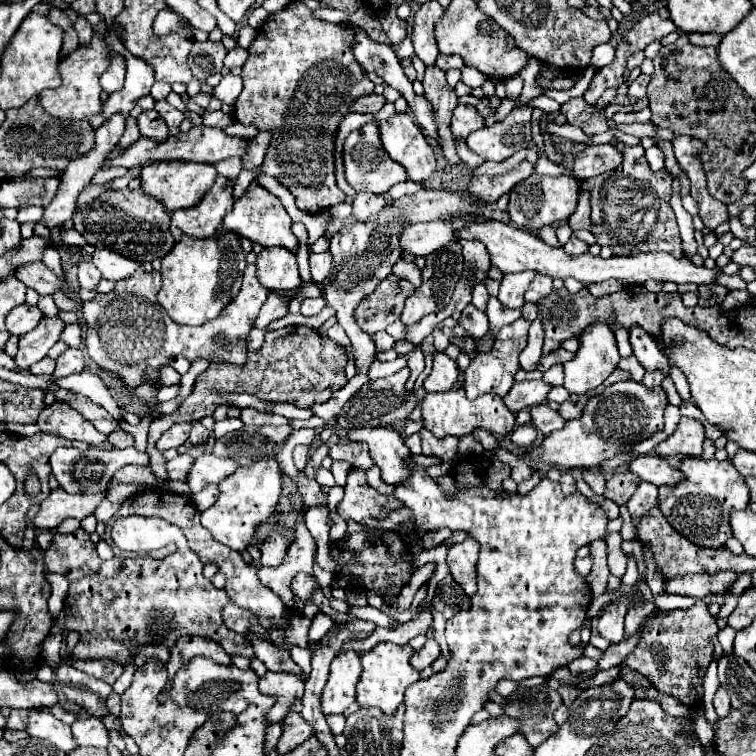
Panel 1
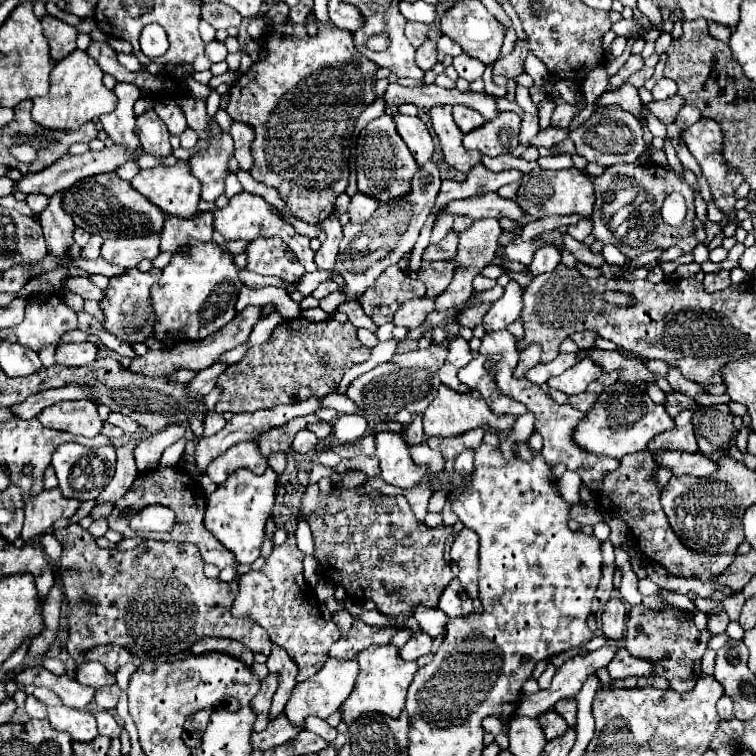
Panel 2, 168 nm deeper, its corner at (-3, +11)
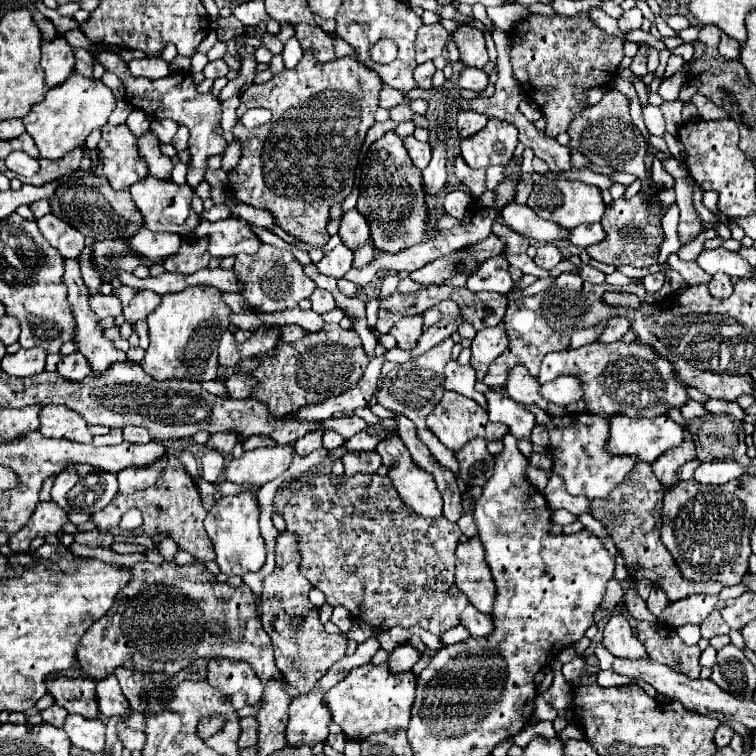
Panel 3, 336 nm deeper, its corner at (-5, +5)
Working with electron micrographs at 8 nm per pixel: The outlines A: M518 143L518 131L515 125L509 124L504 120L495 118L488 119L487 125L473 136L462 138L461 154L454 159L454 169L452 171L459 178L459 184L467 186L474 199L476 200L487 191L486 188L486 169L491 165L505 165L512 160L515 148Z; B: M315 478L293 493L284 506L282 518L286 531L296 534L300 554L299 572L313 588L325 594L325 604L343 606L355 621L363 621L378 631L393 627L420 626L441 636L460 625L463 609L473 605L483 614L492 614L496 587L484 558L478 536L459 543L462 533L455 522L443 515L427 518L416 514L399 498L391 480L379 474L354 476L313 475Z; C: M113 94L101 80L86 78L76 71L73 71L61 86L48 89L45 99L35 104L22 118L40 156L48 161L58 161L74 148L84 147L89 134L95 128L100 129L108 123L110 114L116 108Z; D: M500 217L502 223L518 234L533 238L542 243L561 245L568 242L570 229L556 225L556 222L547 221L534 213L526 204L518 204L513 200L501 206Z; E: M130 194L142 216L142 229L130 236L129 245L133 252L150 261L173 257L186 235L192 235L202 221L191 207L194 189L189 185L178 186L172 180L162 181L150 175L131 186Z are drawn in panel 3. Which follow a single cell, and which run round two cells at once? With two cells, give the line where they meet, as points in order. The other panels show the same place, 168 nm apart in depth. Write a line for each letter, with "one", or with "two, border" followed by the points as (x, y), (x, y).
A: two, border (461, 155), (461, 158), (472, 168), (485, 169)
B: two, border (460, 543), (455, 548), (453, 580), (466, 595), (470, 604)
C: one
D: one
E: two, border (142, 229), (179, 233), (184, 238)

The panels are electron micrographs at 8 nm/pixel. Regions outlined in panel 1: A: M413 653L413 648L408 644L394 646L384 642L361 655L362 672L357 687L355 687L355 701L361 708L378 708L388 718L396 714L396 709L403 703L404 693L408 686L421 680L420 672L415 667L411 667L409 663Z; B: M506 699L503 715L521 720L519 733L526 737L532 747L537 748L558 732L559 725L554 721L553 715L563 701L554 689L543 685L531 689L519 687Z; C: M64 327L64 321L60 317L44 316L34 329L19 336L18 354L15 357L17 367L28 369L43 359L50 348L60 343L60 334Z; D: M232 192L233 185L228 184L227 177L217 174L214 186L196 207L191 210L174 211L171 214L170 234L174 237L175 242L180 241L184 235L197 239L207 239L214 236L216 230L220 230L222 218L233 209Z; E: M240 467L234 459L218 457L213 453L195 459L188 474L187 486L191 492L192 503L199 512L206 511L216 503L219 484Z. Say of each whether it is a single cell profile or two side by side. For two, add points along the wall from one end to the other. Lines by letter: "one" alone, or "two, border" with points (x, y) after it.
A: one
B: one
C: one
D: one
E: two, border (218, 486), (207, 485), (198, 492), (191, 494)

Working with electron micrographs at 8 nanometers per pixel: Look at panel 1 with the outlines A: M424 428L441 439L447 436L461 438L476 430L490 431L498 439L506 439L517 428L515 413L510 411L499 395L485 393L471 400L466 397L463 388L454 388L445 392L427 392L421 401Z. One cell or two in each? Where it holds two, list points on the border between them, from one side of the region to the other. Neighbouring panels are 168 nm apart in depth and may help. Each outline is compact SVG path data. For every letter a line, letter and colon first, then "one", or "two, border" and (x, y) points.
A: one

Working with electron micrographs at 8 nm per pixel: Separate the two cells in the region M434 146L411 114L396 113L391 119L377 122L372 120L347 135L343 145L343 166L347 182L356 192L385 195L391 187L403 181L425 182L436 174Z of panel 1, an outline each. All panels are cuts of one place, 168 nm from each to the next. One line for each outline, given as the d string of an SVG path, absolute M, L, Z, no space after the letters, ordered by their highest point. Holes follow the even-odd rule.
M396 113L391 119L377 122L382 146L391 159L406 168L408 180L425 182L436 174L434 146L411 114Z
M372 120L367 125L358 128L347 135L343 145L343 166L347 182L356 192L366 192L375 195L385 195L391 187L403 181L408 181L406 168L390 158L382 146L377 121Z

